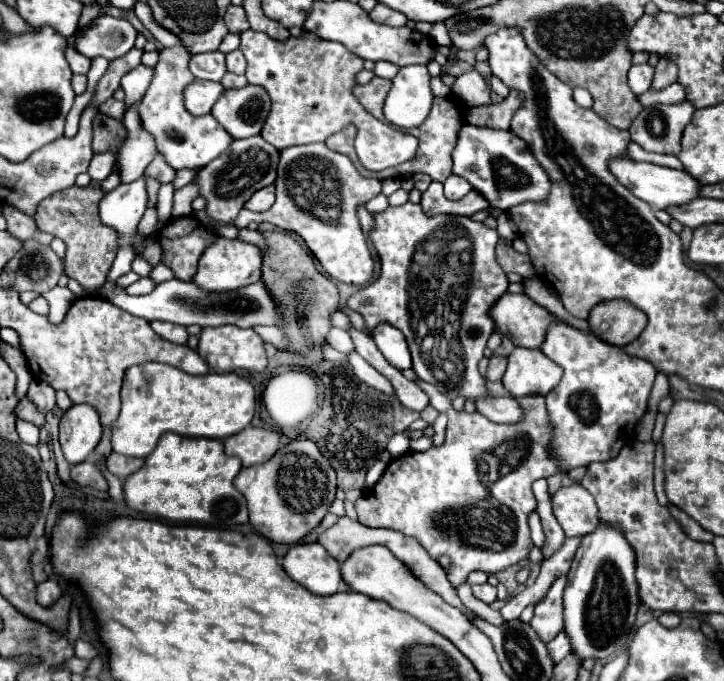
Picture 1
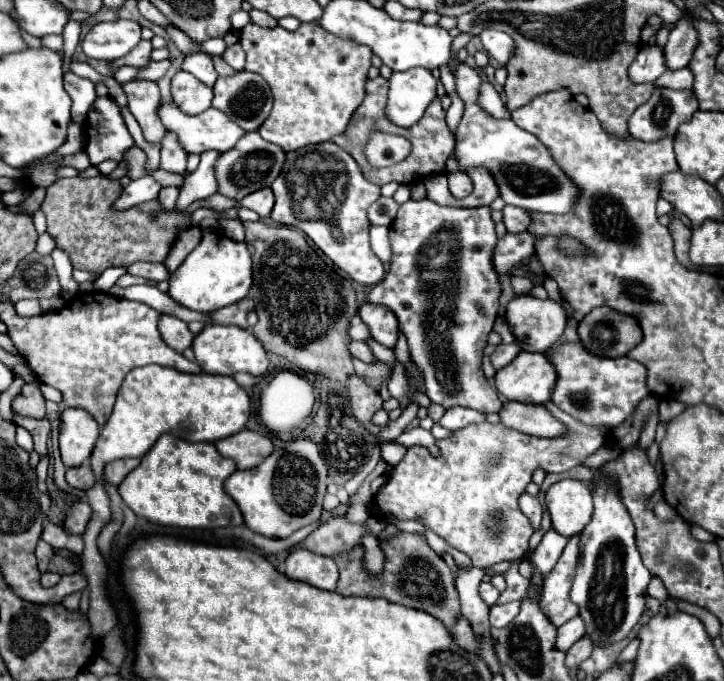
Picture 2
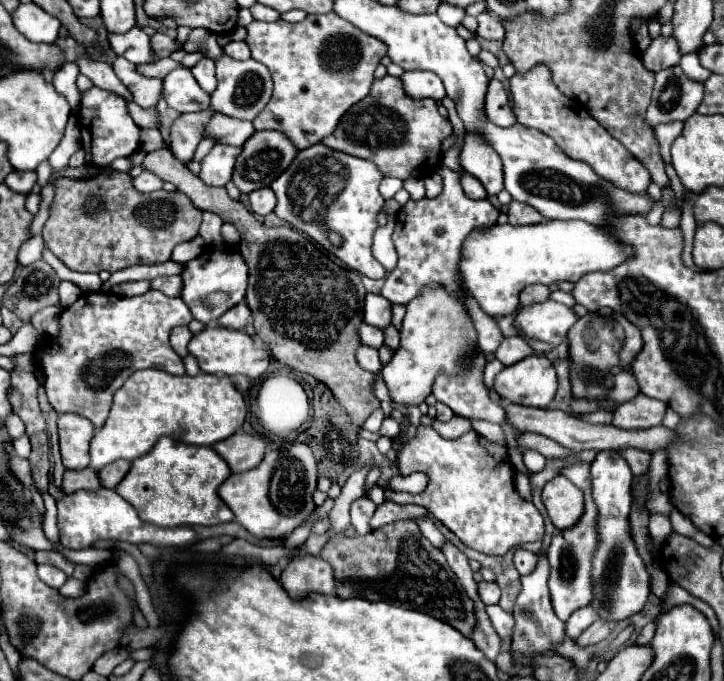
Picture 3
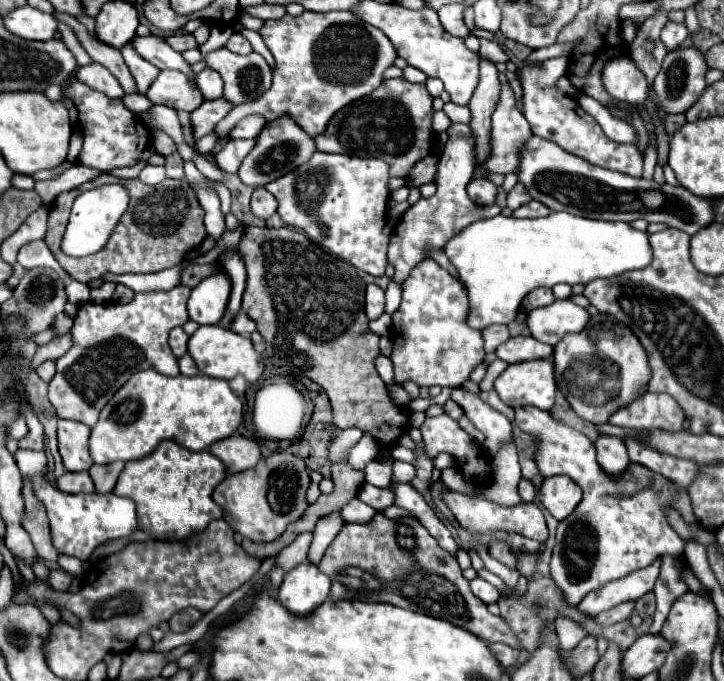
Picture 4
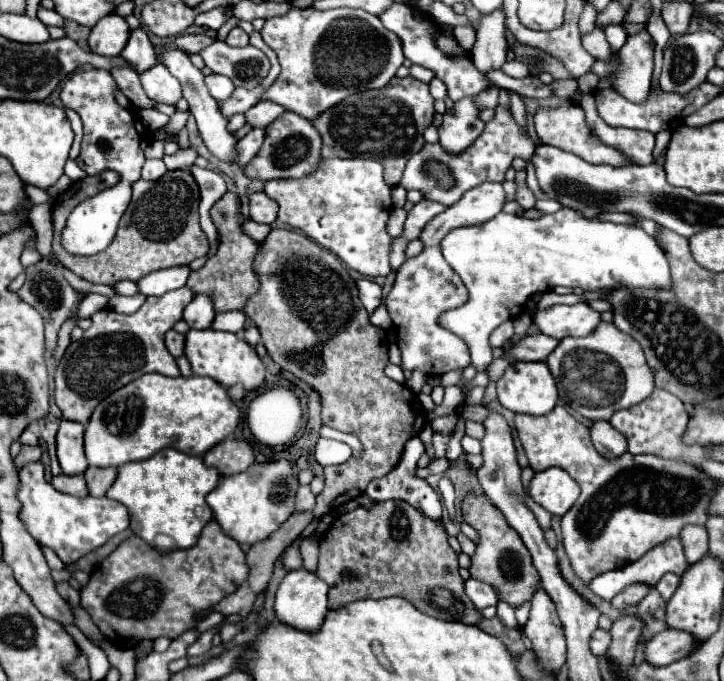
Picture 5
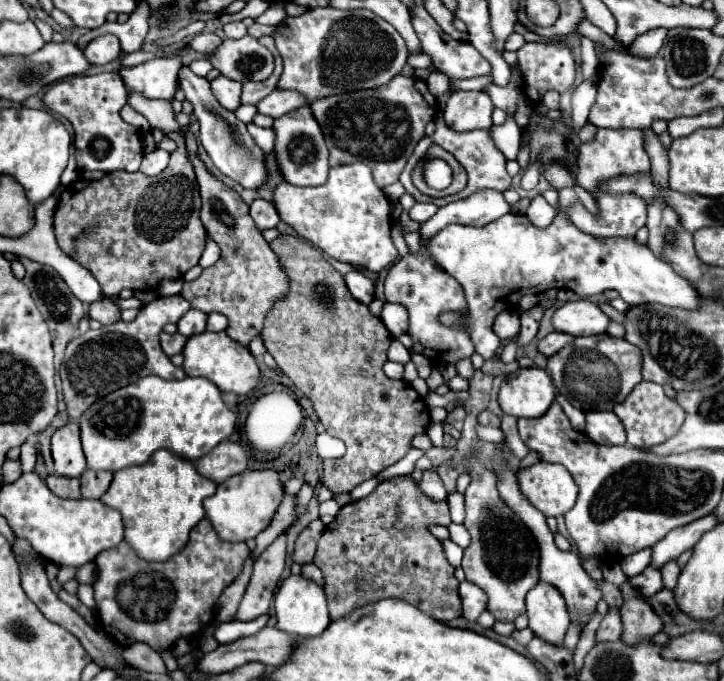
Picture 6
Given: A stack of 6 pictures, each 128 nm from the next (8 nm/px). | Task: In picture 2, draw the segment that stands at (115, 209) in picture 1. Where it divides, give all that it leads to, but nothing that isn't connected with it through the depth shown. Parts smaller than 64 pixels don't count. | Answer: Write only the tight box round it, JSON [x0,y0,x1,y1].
[94,176,162,292]

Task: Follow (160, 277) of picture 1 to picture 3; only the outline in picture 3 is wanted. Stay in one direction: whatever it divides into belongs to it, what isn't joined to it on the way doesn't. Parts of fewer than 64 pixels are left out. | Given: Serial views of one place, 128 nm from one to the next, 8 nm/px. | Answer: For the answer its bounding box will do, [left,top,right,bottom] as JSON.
[172,236,204,264]

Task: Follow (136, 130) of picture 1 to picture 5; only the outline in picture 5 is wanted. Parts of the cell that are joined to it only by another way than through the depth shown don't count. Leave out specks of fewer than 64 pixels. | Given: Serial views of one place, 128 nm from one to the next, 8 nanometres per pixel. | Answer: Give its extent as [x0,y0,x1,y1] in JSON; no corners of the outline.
[122,26,156,74]

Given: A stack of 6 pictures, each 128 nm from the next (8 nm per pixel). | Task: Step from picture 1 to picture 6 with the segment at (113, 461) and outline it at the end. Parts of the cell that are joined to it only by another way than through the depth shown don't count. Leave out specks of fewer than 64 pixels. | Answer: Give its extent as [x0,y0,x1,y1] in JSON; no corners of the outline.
[80,470,112,498]

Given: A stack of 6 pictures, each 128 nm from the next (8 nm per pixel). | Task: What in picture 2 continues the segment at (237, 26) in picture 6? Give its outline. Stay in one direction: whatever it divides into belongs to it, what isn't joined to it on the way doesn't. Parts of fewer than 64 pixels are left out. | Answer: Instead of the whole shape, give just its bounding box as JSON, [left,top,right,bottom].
[222,44,246,70]

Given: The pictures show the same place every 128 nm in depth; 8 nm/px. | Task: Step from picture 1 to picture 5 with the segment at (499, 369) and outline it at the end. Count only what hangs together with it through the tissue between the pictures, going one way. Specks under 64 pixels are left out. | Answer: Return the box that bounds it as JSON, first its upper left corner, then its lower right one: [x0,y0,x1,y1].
[512,334,558,362]

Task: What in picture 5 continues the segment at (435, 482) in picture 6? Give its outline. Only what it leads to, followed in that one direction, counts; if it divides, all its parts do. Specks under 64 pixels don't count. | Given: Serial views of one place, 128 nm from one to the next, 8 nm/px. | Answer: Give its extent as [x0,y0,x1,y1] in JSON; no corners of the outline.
[364,436,442,520]

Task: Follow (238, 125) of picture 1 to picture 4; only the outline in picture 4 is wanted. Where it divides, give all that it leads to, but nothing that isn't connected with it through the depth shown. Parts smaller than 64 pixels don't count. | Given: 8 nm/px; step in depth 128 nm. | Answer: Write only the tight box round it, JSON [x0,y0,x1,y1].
[204,48,272,104]

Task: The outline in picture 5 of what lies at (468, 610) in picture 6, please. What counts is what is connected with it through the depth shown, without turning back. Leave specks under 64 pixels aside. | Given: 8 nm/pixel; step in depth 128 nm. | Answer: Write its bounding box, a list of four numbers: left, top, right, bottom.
[464,578,498,610]

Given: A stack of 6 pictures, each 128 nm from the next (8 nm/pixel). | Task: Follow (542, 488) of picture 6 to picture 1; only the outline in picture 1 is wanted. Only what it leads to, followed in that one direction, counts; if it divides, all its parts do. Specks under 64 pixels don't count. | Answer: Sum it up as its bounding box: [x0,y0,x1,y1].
[552,484,600,538]

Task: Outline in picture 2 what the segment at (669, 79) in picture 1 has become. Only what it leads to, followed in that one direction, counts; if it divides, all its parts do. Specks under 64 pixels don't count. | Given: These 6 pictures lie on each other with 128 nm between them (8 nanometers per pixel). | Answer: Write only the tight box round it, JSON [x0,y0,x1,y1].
[664,12,700,70]

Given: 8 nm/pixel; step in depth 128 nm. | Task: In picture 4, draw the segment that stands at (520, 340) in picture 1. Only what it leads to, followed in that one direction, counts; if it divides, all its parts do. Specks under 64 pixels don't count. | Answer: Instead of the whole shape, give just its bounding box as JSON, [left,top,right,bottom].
[526,298,590,346]

